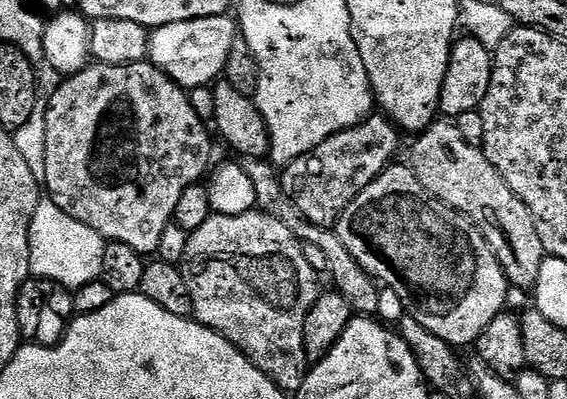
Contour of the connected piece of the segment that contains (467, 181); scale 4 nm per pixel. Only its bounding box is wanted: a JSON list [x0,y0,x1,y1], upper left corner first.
[409,122,544,289]

